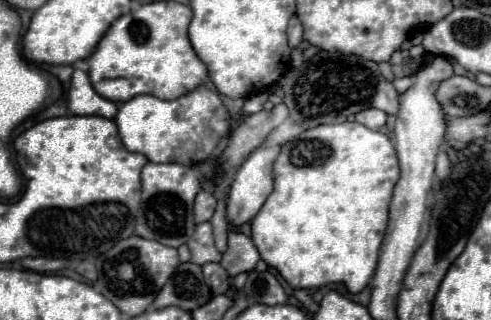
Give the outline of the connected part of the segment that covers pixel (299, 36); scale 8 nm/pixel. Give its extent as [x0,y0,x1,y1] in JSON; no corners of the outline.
[287,17,303,47]

